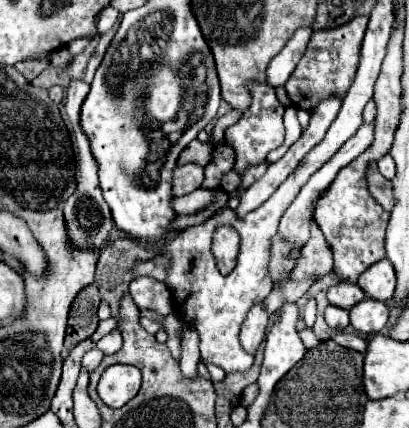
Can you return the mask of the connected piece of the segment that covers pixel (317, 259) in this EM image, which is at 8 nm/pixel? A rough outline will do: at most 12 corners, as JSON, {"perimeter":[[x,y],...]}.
{"perimeter":[[312,217],[310,239],[290,279],[332,271],[332,249]]}

